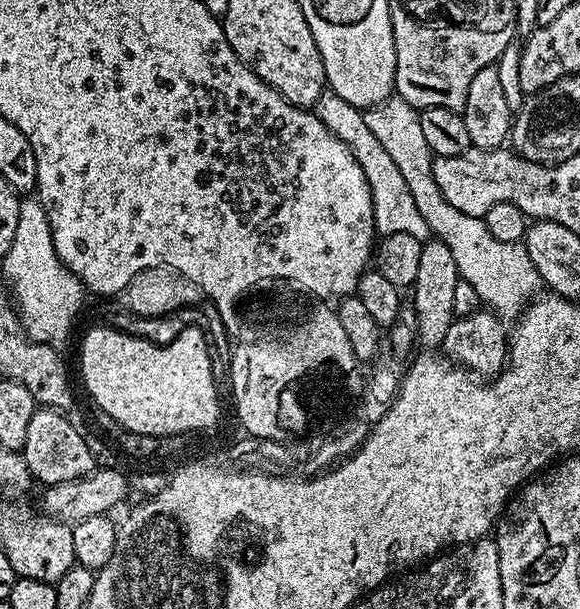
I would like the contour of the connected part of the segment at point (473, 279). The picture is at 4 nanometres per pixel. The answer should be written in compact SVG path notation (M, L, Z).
M391 96L379 106L369 107L363 118L369 131L380 140L381 147L400 168L431 235L448 244L449 251L456 259L458 277L468 280L468 284L476 288L476 296L483 307L493 310L503 320L517 319L542 286L542 277L536 272L536 264L532 264L532 256L528 256L525 245L522 242L496 240L496 236L488 232L483 219L464 216L464 212L452 208L452 204L444 200L440 188L436 188L434 183L432 155L428 140L424 140L420 113L415 106L403 98Z

